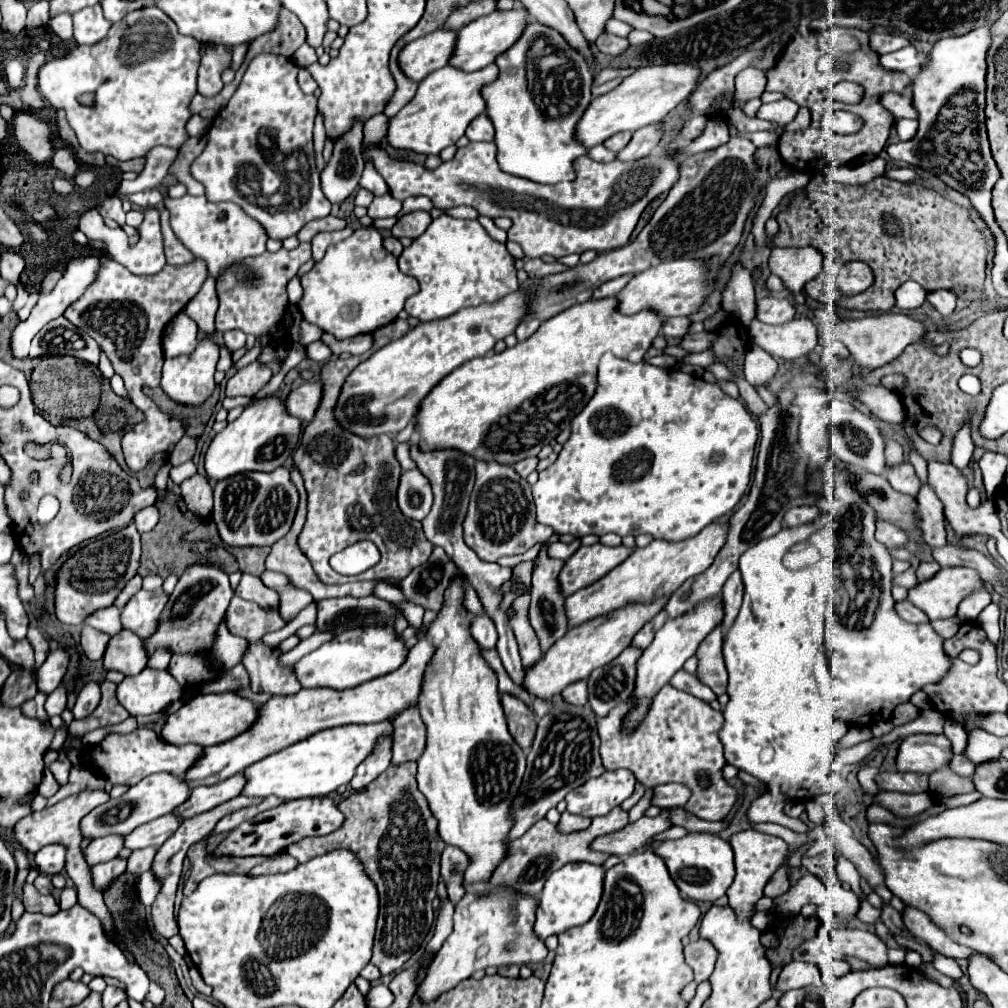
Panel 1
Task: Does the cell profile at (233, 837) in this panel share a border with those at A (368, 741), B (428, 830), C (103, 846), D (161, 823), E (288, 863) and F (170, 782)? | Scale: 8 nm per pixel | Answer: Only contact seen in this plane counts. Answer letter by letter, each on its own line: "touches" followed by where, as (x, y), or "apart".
A: touches (308, 797)
B: touches (324, 834)
C: apart
D: apart
E: touches (276, 855)
F: apart

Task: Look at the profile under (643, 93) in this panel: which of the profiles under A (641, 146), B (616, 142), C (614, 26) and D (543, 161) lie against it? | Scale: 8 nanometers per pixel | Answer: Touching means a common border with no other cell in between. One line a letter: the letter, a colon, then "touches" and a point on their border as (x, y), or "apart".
A: touches (646, 126)
B: touches (615, 134)
C: apart
D: touches (579, 121)

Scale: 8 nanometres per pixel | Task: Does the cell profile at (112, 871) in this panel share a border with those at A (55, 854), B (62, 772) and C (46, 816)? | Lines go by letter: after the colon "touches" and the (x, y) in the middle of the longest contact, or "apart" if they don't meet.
A: apart
B: apart
C: touches (92, 881)

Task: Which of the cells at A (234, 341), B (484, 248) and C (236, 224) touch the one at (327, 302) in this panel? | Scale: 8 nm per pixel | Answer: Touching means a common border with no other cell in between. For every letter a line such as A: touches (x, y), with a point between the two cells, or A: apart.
A: apart
B: touches (408, 275)
C: apart

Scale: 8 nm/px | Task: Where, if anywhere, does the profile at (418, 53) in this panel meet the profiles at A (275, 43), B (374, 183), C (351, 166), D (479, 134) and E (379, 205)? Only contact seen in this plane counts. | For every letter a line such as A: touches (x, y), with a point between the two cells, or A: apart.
A: apart
B: apart
C: apart
D: apart
E: apart

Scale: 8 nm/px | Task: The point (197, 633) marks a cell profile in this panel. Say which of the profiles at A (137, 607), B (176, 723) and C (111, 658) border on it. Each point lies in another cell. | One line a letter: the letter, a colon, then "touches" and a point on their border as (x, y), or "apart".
A: touches (160, 619)
B: apart
C: touches (145, 648)

